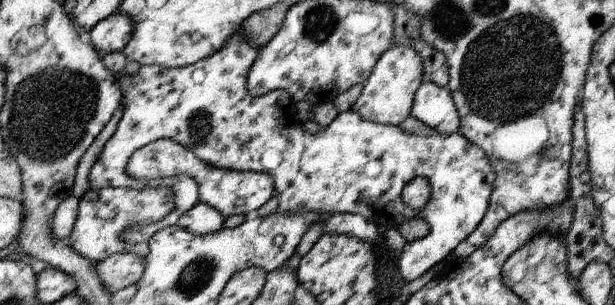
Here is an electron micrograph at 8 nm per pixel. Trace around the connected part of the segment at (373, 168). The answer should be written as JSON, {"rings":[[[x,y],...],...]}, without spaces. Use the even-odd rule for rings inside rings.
{"rings":[[[244,27],[238,28],[235,31],[235,34],[232,34],[230,38],[227,39],[227,42],[214,54],[210,55],[206,59],[203,59],[200,62],[193,63],[192,65],[179,68],[163,68],[159,69],[155,65],[143,65],[140,66],[139,71],[133,74],[124,74],[120,72],[116,74],[116,83],[119,85],[120,91],[124,92],[124,103],[125,108],[123,109],[123,117],[118,121],[115,133],[110,137],[110,139],[105,143],[102,151],[100,152],[96,162],[93,167],[90,169],[89,173],[89,186],[90,190],[102,190],[106,188],[142,188],[145,187],[156,187],[156,186],[168,186],[174,193],[175,199],[175,208],[172,212],[167,215],[163,220],[150,224],[146,227],[135,226],[130,230],[127,230],[124,235],[125,241],[130,241],[132,244],[148,244],[150,239],[156,235],[160,230],[163,230],[165,227],[176,226],[180,223],[180,219],[183,215],[186,215],[188,212],[199,205],[199,203],[204,203],[204,200],[201,200],[201,185],[197,183],[196,179],[191,178],[189,175],[177,175],[172,177],[167,177],[164,179],[158,179],[157,181],[148,181],[145,183],[136,182],[136,179],[131,177],[126,172],[126,165],[128,165],[128,159],[136,149],[152,143],[157,139],[169,139],[179,144],[182,144],[184,147],[187,147],[189,150],[195,152],[198,159],[204,160],[204,163],[211,165],[215,168],[220,168],[223,170],[236,170],[241,172],[268,172],[276,183],[276,189],[278,194],[276,195],[278,200],[278,209],[282,215],[285,216],[295,216],[296,214],[303,214],[304,212],[312,212],[316,214],[360,214],[362,217],[366,217],[372,223],[378,224],[381,228],[387,229],[390,227],[397,227],[403,221],[412,219],[412,218],[422,218],[424,221],[428,222],[429,233],[426,237],[421,237],[416,239],[416,241],[406,242],[406,245],[403,246],[401,254],[402,257],[399,257],[397,263],[399,264],[399,273],[407,281],[411,282],[415,279],[418,279],[423,273],[426,273],[429,269],[432,269],[434,265],[438,265],[441,261],[446,259],[446,257],[451,254],[464,239],[470,237],[471,233],[479,226],[479,223],[483,221],[484,214],[487,213],[490,209],[491,194],[494,193],[494,183],[496,182],[496,175],[493,167],[491,166],[491,160],[488,159],[488,155],[480,146],[473,144],[471,140],[466,139],[460,134],[452,134],[445,136],[442,134],[432,134],[432,135],[412,135],[406,132],[403,132],[398,126],[391,126],[388,124],[379,124],[373,122],[372,120],[365,120],[359,111],[348,110],[345,112],[340,112],[334,118],[332,123],[323,130],[317,131],[316,133],[309,132],[303,127],[302,121],[298,118],[297,107],[295,106],[296,102],[293,100],[291,95],[284,90],[274,90],[268,92],[266,95],[258,96],[255,98],[247,90],[247,78],[249,72],[252,70],[252,64],[256,63],[257,58],[261,53],[262,47],[255,46],[251,44],[247,37],[243,34]],[[416,178],[424,178],[429,181],[431,187],[431,194],[429,197],[429,202],[423,208],[411,208],[405,200],[405,190],[410,183]]]}

